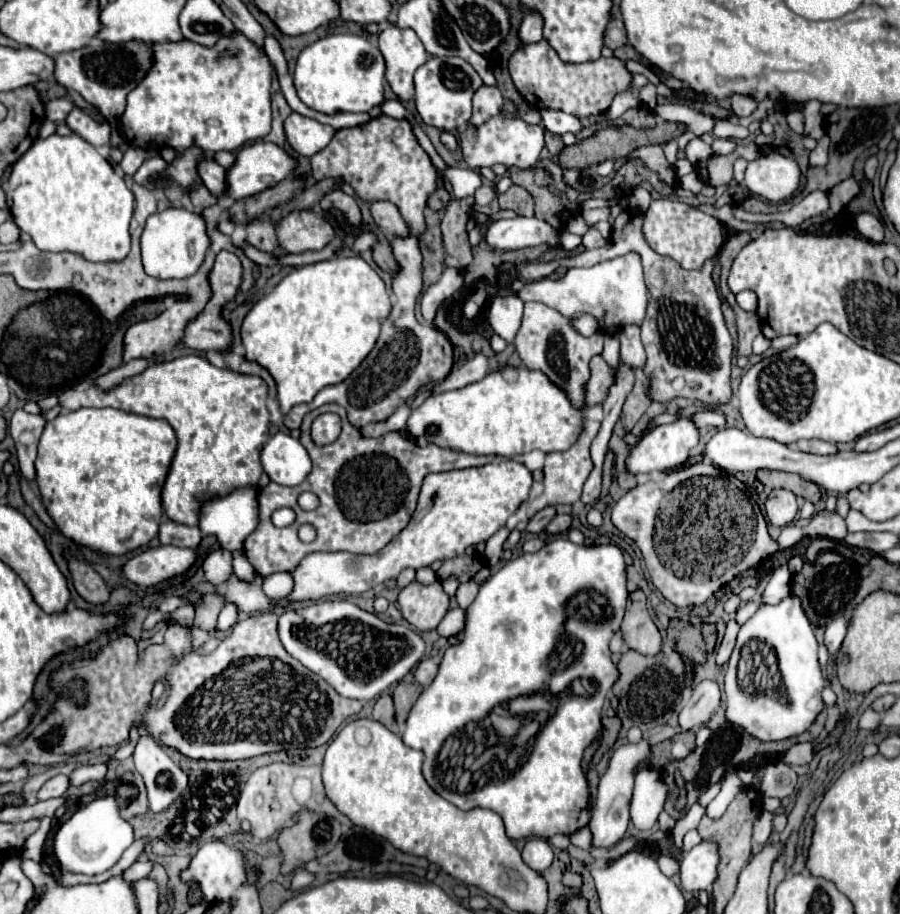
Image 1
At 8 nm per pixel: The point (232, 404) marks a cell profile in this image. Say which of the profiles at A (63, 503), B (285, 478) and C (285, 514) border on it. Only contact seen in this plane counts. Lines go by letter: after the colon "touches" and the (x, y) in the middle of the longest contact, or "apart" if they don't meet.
A: touches (152, 418)
B: touches (260, 453)
C: apart

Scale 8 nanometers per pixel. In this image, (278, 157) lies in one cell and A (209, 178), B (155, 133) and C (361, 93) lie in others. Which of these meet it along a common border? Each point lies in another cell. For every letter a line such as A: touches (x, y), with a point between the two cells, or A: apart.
A: touches (227, 183)
B: touches (248, 143)
C: apart

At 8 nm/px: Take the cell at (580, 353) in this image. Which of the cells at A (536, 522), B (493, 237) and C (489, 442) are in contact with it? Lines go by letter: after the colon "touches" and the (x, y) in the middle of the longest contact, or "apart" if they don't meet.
A: apart
B: apart
C: touches (566, 396)

